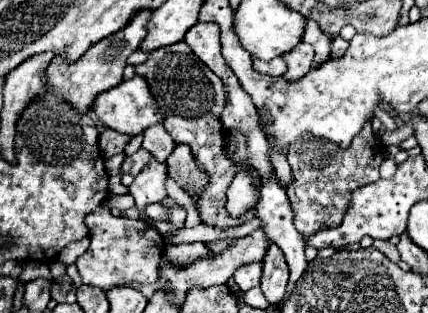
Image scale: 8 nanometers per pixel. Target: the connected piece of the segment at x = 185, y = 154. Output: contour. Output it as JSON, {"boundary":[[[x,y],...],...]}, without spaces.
{"boundary":[[[176,145],[170,153],[168,161],[168,175],[192,197],[196,199],[196,191],[204,187],[204,171],[198,169],[196,159],[188,145]]]}

